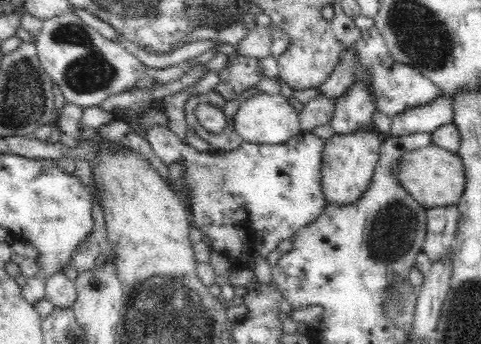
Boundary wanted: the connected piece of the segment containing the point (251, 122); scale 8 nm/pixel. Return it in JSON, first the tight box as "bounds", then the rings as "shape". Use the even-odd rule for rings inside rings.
{"bounds":[231,92,302,145],"shape":[[[264,92],[243,101],[231,124],[243,141],[257,145],[282,145],[302,133],[299,115],[288,99],[283,95],[268,95]]]}

